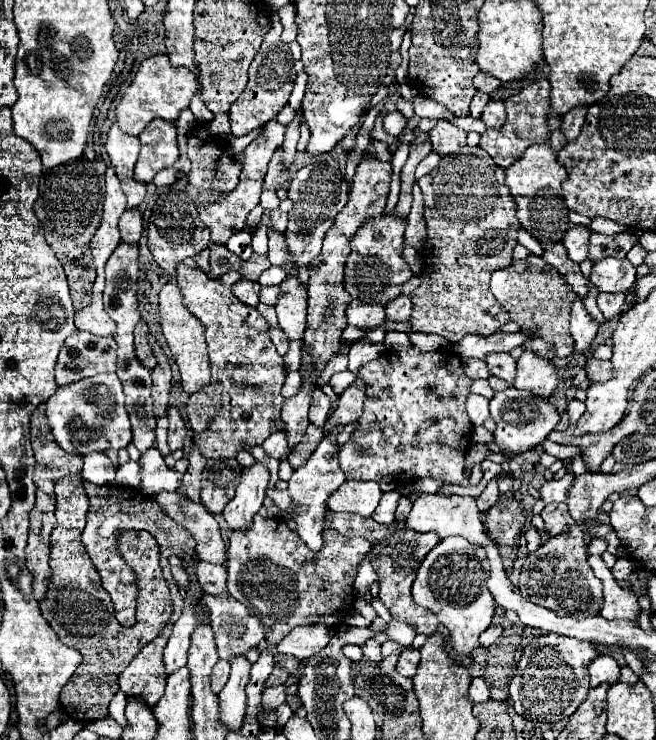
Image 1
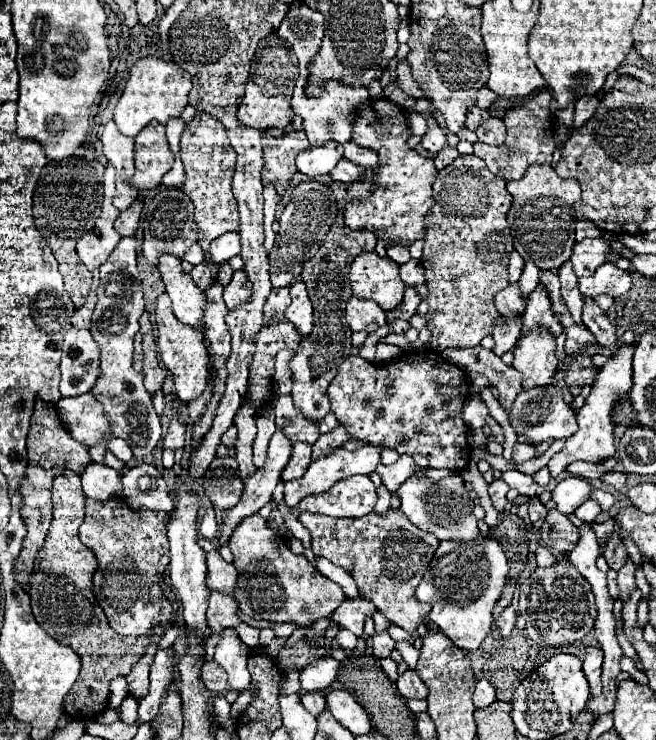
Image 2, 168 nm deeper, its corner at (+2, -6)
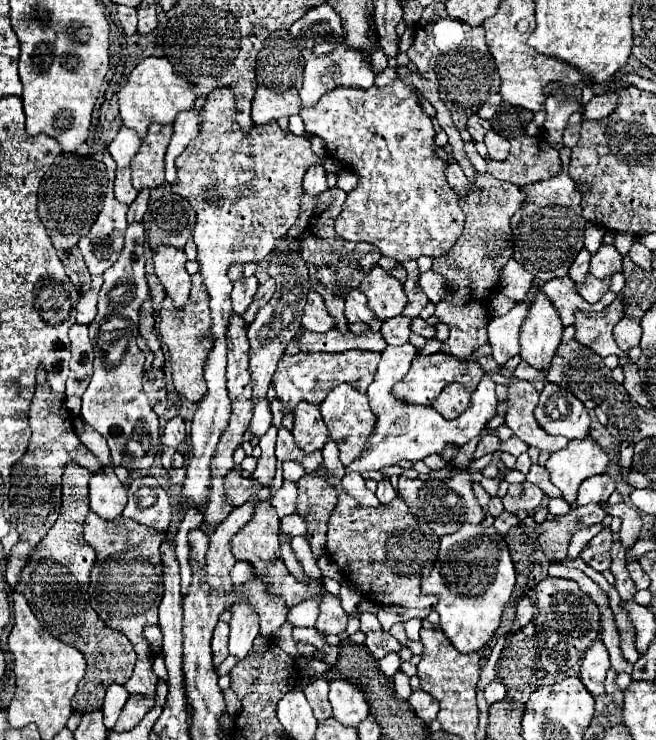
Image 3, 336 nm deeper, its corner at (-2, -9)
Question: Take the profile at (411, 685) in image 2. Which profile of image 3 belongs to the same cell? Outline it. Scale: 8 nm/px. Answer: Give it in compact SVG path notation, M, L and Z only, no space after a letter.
M414 690L408 698L408 704L416 712L416 716L422 718L426 724L430 724L438 714L438 702L424 690Z

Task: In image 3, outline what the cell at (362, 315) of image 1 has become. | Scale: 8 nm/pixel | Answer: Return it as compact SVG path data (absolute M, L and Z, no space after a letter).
M352 290L346 296L346 318L348 322L364 322L364 324L378 320L376 314L368 310L368 298L360 290Z

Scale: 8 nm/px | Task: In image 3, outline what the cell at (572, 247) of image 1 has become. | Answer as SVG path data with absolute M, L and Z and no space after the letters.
M602 244L590 260L590 274L596 278L606 278L618 270L622 270L622 256L614 246Z

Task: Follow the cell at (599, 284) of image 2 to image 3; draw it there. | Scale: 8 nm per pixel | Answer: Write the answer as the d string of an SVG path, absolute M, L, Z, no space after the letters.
M588 274L584 286L580 286L578 290L580 290L580 294L584 296L586 302L594 304L594 302L600 300L600 296L602 296L604 292L610 290L610 278L602 278L602 280L598 280L598 278L594 278L592 274Z

